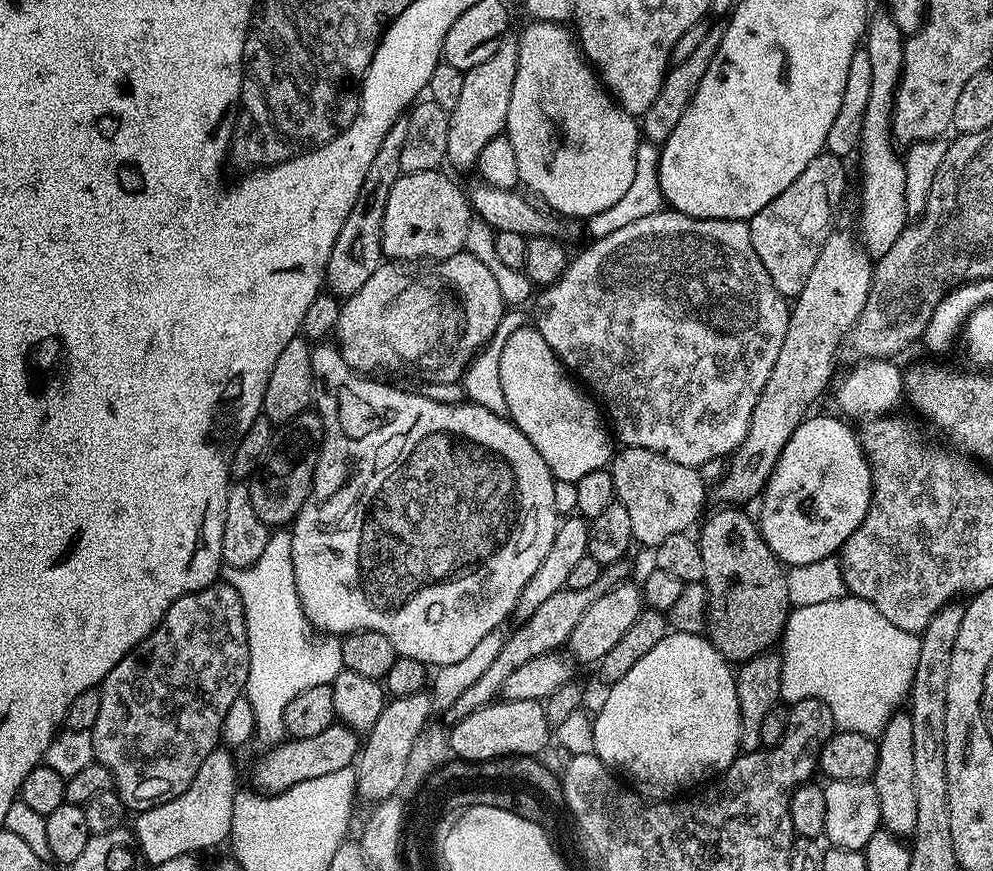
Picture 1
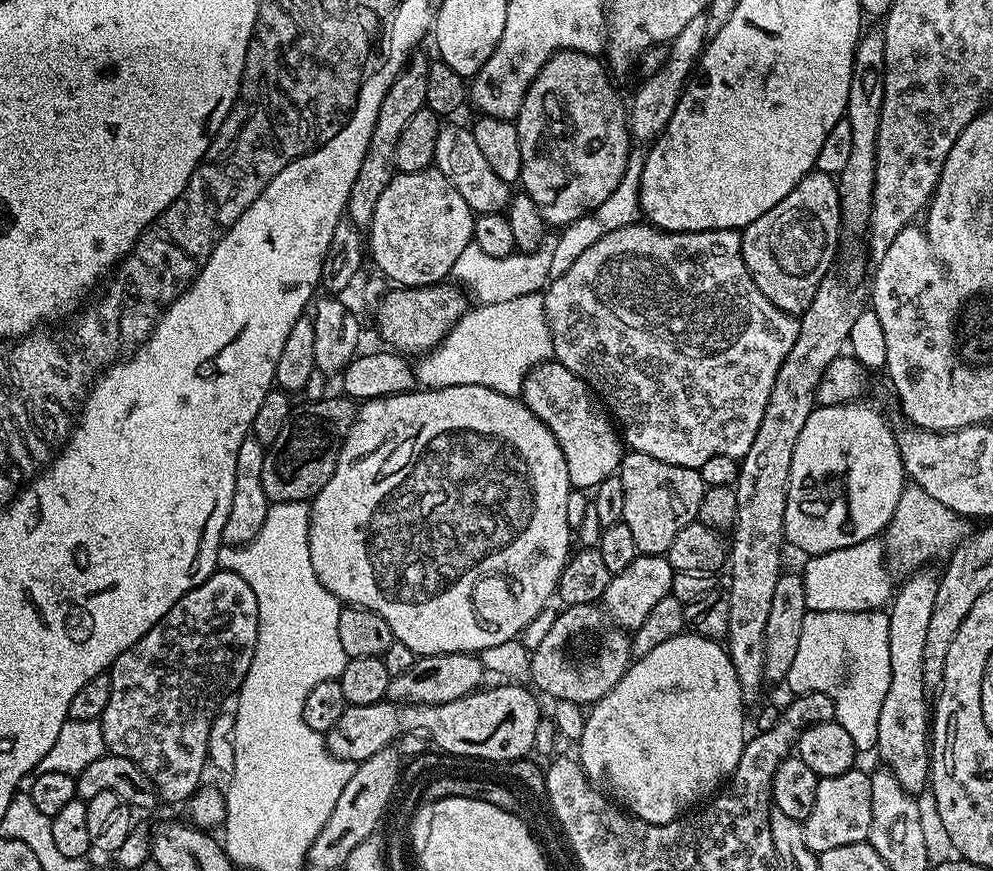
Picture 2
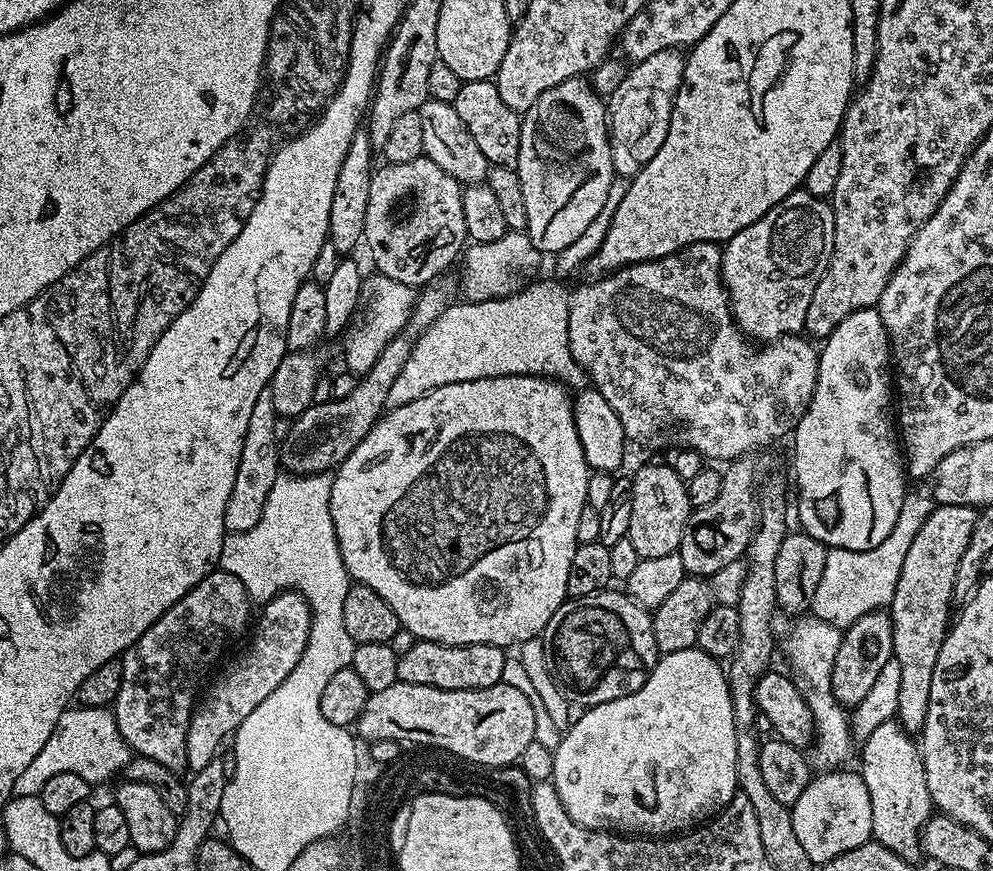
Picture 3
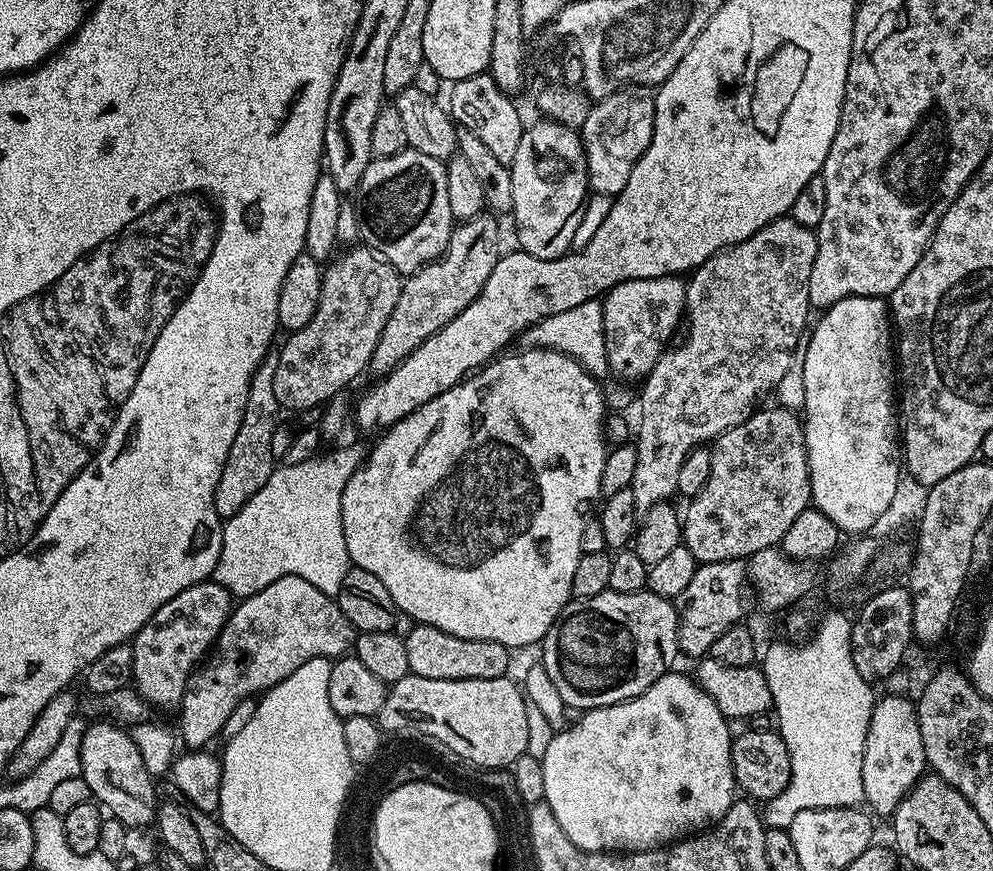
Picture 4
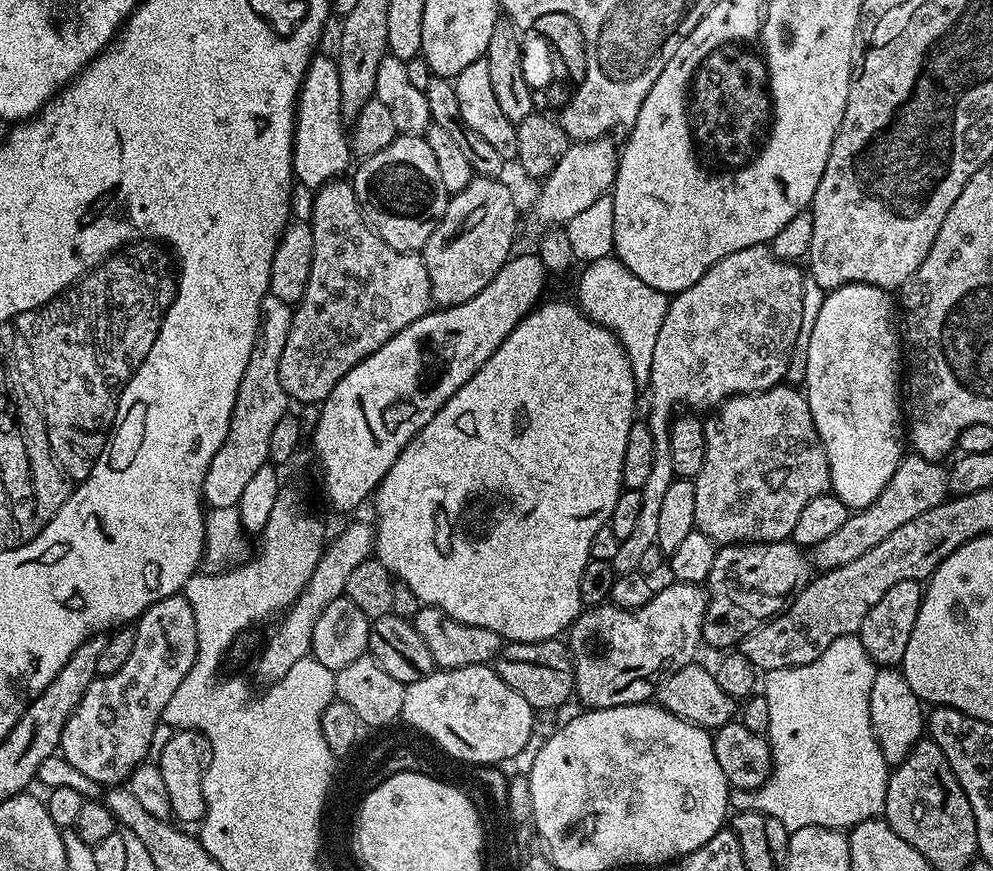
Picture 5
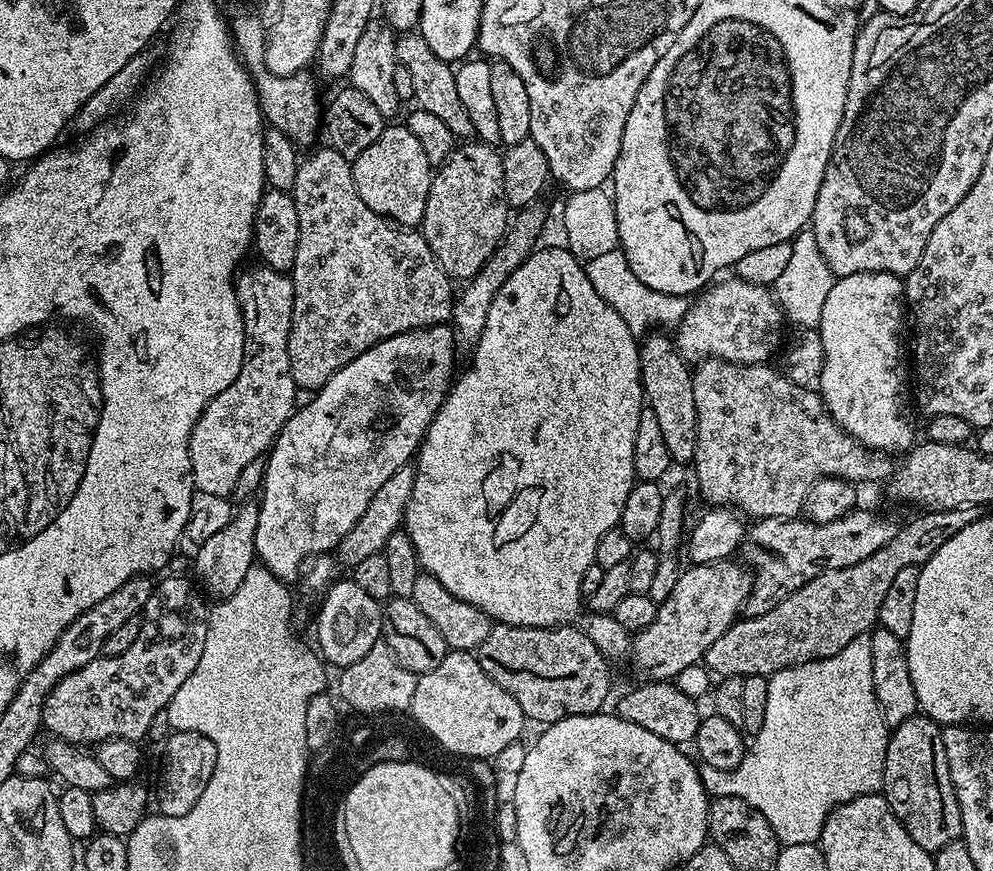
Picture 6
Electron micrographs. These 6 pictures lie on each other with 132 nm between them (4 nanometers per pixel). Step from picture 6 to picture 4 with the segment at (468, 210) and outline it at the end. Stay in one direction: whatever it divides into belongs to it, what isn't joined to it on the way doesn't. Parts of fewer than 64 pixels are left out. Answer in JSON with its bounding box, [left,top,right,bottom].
[367,214,502,378]

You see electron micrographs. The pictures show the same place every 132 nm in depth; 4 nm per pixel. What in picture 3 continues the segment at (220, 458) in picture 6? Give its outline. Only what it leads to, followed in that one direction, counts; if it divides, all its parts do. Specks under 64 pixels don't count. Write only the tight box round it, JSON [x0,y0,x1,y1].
[225,390,281,533]

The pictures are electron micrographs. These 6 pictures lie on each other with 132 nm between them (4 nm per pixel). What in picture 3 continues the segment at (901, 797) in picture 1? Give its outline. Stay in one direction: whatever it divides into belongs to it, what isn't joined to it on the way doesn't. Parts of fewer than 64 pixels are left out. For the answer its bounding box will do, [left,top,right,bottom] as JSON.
[890,506,977,734]

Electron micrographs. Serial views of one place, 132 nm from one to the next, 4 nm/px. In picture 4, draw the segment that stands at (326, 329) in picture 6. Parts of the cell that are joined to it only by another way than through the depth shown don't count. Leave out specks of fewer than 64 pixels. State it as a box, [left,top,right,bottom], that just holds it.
[274,246,401,414]

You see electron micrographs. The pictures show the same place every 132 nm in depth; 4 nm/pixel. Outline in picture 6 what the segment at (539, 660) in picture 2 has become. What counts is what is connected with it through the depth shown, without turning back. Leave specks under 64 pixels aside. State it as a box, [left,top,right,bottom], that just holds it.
[630,558,752,681]

